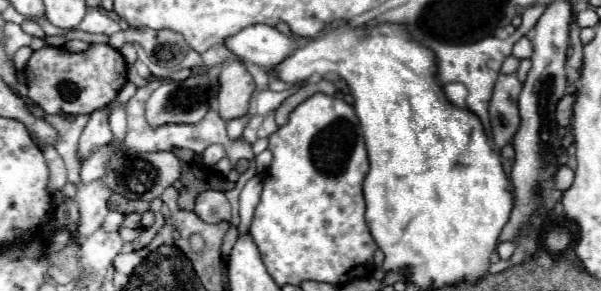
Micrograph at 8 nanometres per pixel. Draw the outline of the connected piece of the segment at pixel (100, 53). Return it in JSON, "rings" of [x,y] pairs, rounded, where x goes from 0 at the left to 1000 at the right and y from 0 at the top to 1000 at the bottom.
{"rings":[[[148,155],[141,182],[118,182],[108,162],[75,162],[55,175],[45,230],[45,333],[78,395],[155,388],[195,333],[211,285],[211,216],[185,155]]]}

